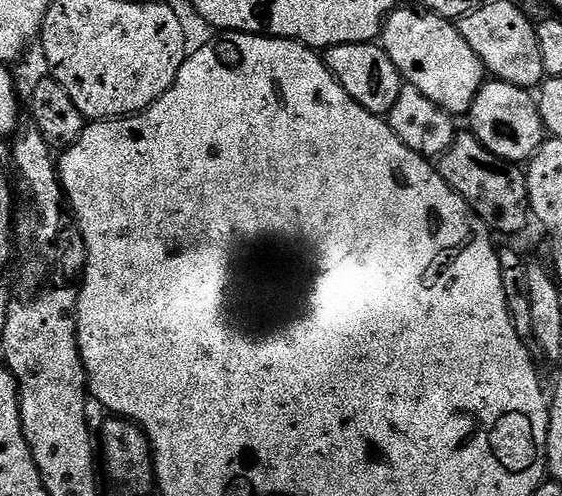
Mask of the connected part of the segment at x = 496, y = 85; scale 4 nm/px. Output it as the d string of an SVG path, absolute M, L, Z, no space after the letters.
M492 78L484 82L471 106L470 119L470 130L479 138L481 145L510 163L526 164L539 152L545 138L536 96L528 88L500 79Z

